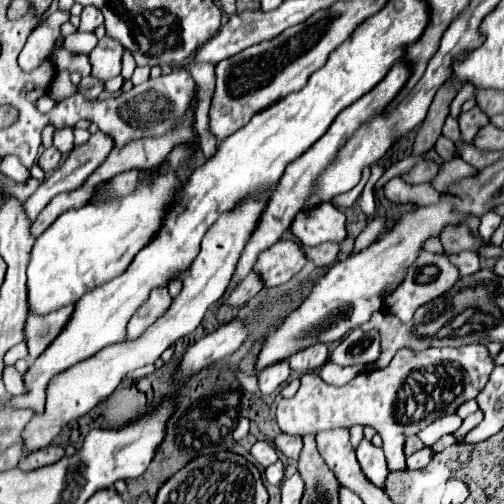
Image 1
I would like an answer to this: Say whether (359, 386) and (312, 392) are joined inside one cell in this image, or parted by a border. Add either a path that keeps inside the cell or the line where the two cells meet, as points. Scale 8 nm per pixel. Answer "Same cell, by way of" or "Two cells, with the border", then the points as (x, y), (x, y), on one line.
Same cell, by way of (316, 396)

